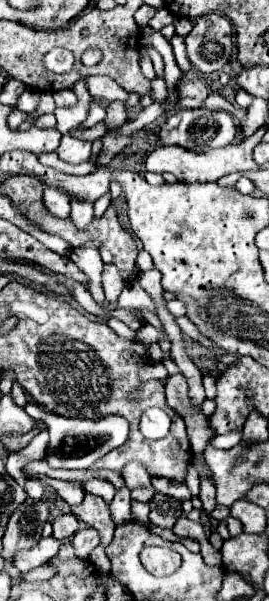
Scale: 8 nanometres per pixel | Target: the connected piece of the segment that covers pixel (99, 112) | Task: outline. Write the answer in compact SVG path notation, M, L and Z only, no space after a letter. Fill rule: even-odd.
M103 99L99 103L95 101L91 102L88 120L86 120L82 126L94 126L95 124L102 122L106 116L106 107L108 104L109 101L106 99Z

